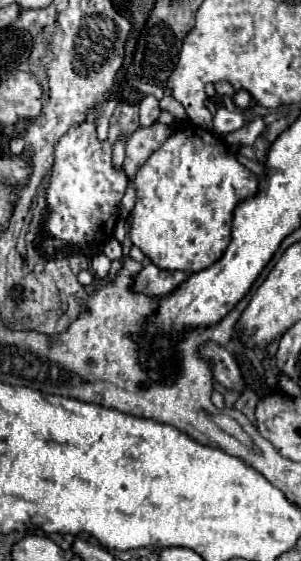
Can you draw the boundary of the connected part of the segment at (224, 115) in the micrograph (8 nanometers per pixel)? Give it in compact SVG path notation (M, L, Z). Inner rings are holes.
M220 107L214 115L214 131L218 135L226 135L230 131L236 131L242 125L246 125L244 113L234 113L234 111L228 111L226 107Z

